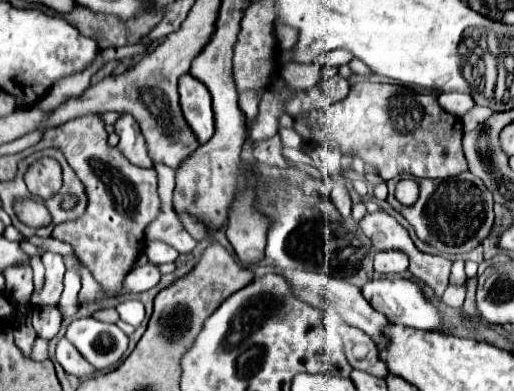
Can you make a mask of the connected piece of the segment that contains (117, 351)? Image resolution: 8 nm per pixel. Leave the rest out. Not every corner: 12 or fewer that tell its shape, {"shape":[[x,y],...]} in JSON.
{"shape":[[75,319],[65,337],[99,371],[129,341],[117,325]]}

